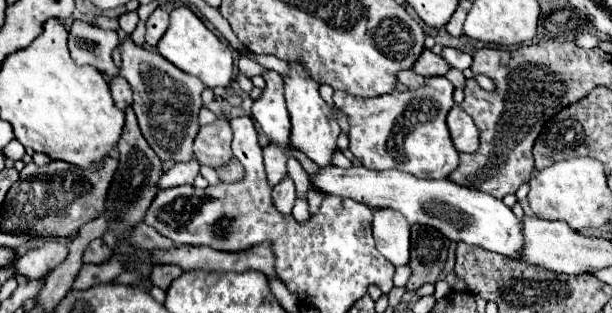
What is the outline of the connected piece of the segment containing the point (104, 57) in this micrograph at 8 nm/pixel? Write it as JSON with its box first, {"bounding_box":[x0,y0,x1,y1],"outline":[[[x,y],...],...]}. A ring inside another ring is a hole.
{"bounding_box":[69,20,119,77],"outline":[[[73,20],[69,28],[69,50],[77,64],[89,64],[109,77],[119,75],[111,52],[119,44],[117,32],[95,28],[83,20]]]}

